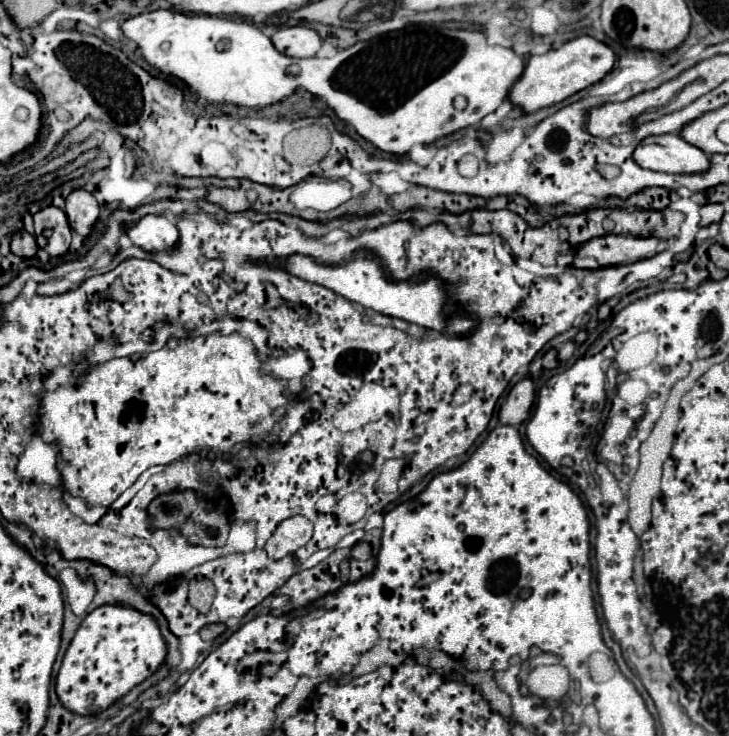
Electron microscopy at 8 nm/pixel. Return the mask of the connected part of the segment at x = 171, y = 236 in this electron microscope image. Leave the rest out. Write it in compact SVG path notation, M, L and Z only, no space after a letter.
M149 213L141 217L137 223L125 227L129 239L145 251L163 251L165 247L173 247L177 243L177 227L173 215L157 215Z

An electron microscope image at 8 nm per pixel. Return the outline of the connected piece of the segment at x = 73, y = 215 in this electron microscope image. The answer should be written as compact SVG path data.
M75 189L65 199L65 215L69 219L71 229L85 237L99 217L99 203L89 191Z

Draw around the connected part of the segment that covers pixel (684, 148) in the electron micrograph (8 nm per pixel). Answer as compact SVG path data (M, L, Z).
M677 133L645 137L637 145L633 161L639 167L663 173L701 173L709 167L707 155Z

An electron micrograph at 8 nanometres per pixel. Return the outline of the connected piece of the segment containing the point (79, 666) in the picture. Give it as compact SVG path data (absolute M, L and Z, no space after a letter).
M97 607L81 621L81 627L65 651L55 691L69 711L95 715L153 675L163 663L165 653L167 645L153 617L129 611L129 607Z

